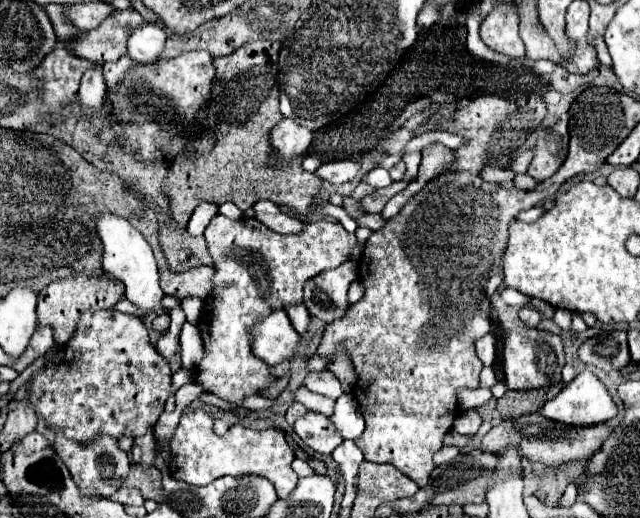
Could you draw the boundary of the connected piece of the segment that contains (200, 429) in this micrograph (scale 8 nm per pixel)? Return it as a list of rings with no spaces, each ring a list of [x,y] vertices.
[[[186,410],[180,418],[180,424],[174,436],[168,440],[170,448],[170,464],[168,472],[172,478],[188,482],[192,486],[206,486],[208,482],[220,476],[262,476],[268,478],[280,500],[288,500],[298,484],[298,476],[292,470],[294,452],[288,446],[284,434],[280,430],[250,430],[240,424],[232,426],[224,436],[214,434],[212,430],[214,416],[208,410]]]

